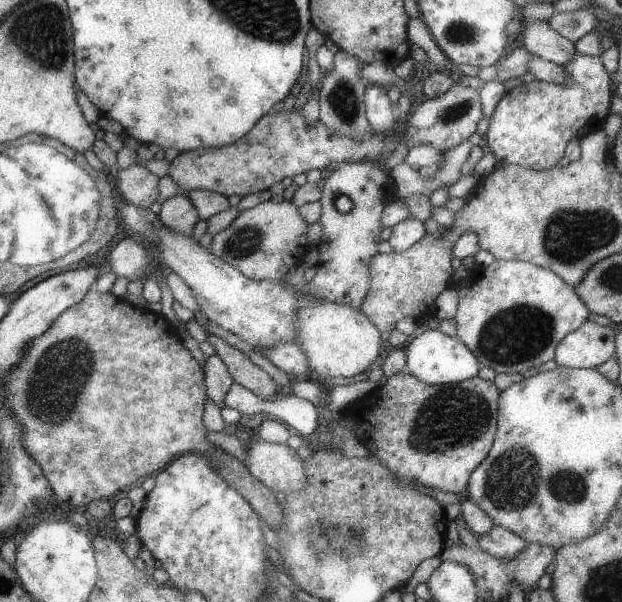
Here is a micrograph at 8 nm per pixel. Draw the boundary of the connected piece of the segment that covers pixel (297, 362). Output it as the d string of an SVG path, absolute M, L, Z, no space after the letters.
M280 343L272 349L253 350L260 352L263 357L281 371L296 373L300 379L313 377L312 367L308 365L308 357L296 343Z

